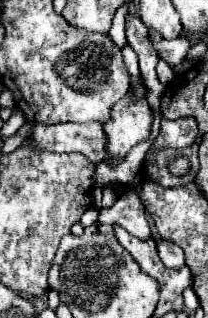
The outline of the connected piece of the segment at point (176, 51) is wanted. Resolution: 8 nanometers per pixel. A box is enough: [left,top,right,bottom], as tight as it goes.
[155,37,190,65]

